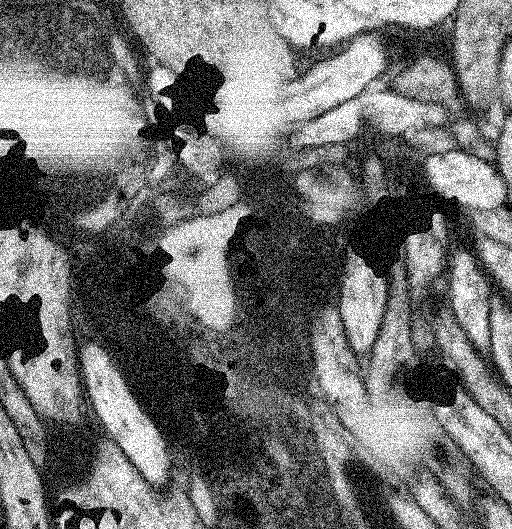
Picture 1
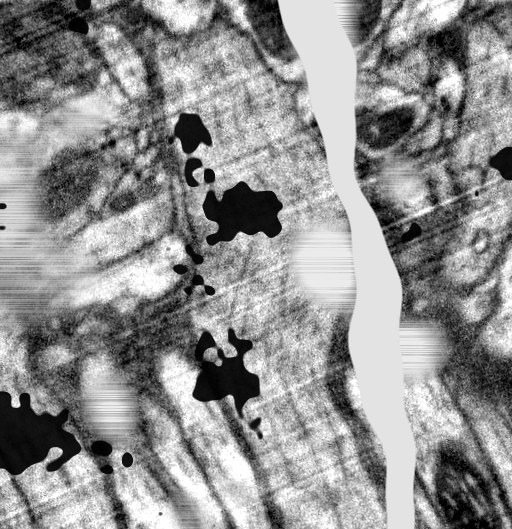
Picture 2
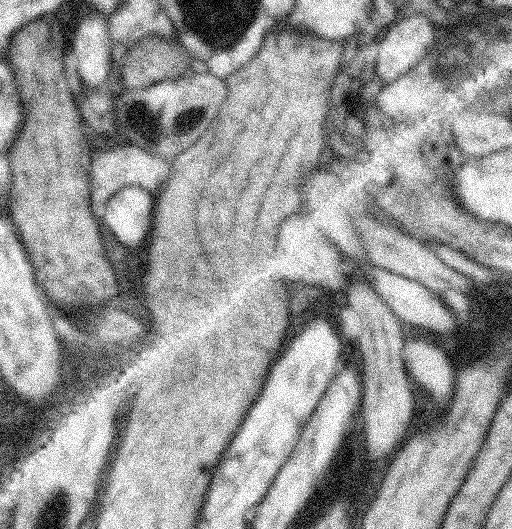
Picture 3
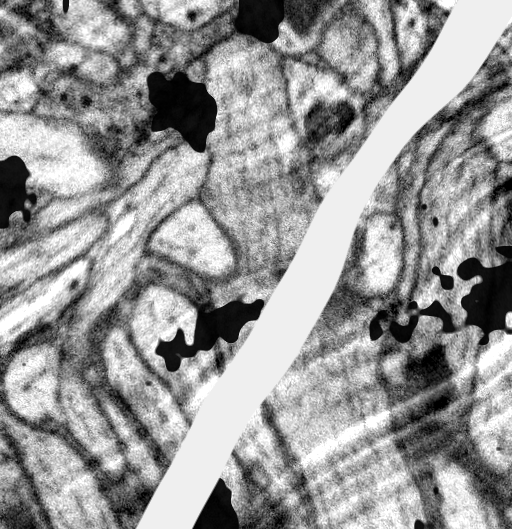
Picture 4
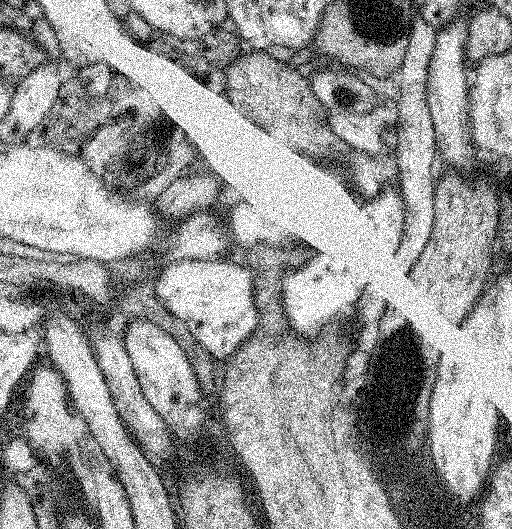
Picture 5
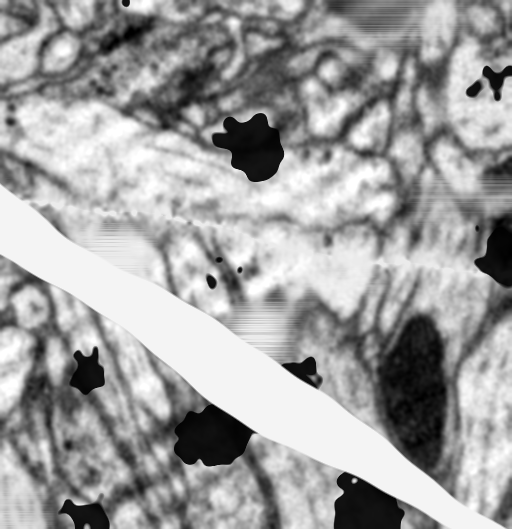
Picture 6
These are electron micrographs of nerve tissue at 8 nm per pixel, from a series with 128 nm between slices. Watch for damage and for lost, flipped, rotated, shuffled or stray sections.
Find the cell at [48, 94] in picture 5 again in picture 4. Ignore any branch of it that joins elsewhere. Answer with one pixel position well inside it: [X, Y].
[14, 91]

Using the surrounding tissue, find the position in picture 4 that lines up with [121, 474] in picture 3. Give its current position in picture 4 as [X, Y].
[402, 492]

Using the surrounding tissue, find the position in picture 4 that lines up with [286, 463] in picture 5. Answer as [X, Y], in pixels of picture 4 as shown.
[323, 451]

